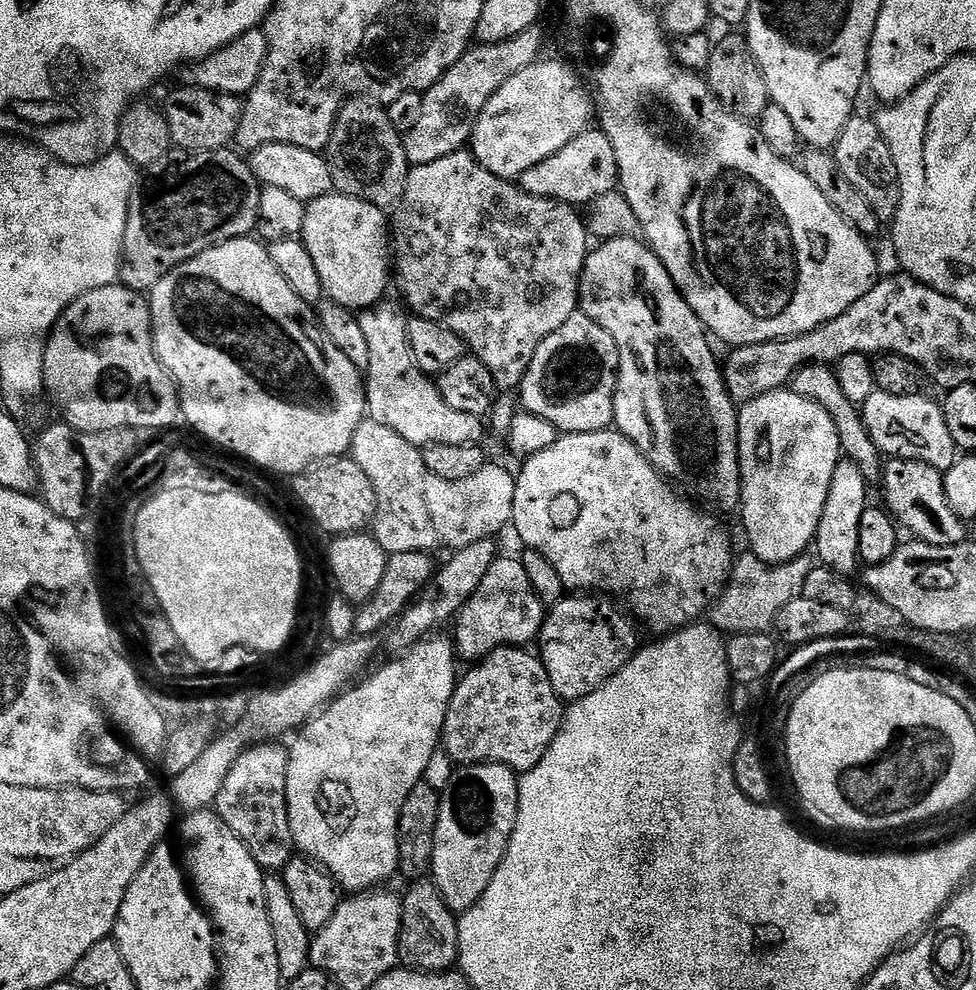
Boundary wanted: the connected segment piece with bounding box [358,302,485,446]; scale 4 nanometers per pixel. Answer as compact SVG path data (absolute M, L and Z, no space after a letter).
M379 302L363 309L358 316L362 334L366 334L370 346L370 362L366 369L367 415L382 426L390 426L390 430L406 442L417 446L480 442L485 421L479 416L462 414L462 410L454 410L454 406L446 406L439 383L416 364L408 341L409 317L404 316L405 309L399 303L386 303Z

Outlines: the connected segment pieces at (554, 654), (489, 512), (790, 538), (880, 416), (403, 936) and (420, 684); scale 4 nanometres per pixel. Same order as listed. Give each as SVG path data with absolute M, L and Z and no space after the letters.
M568 594L547 609L538 637L538 655L550 674L550 686L565 702L581 700L601 688L638 651L633 617L611 602L600 594Z
M486 462L470 478L447 480L438 474L416 468L416 480L400 480L400 472L376 472L376 515L371 531L388 554L394 552L428 552L439 544L464 548L475 540L499 537L499 532L512 523L516 477L500 464Z
M791 390L767 392L758 398L749 400L739 409L738 415L740 418L738 422L738 446L740 447L740 499L738 507L740 507L740 516L744 519L744 532L748 535L749 546L747 547L762 563L779 565L795 561L798 555L806 551L807 548L809 551L813 547L818 522L822 518L822 510L826 504L826 494L830 488L830 478L834 476L834 466L842 459L839 430L836 428L836 423L833 422L831 414L821 404L810 398L802 398L802 394Z
M879 390L872 392L862 406L864 428L885 457L917 460L946 470L956 464L958 449L954 438L950 438L950 426L946 426L943 407L925 396L899 396Z
M421 878L407 885L408 893L403 893L402 903L402 930L400 931L400 960L403 967L418 972L446 972L457 963L460 943L458 942L457 913L448 909L448 903L442 898L442 894L432 883L431 879Z
M433 634L407 649L397 660L384 664L369 680L361 679L355 686L349 687L347 691L336 697L331 704L327 705L319 714L312 717L307 724L303 725L295 733L296 741L288 748L288 769L286 770L286 802L290 814L290 830L292 831L293 845L303 855L313 859L345 893L355 894L367 892L369 888L383 885L393 875L397 875L402 863L400 850L400 811L414 786L418 786L424 779L424 771L432 764L432 755L438 752L442 744L444 734L444 723L448 713L448 704L452 695L456 693L458 683L458 653L453 641L439 634Z

